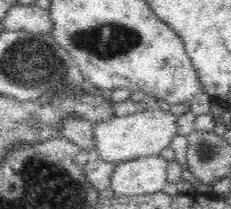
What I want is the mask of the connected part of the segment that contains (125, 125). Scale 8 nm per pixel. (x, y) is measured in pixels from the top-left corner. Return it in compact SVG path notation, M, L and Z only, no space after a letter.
M153 105L142 113L112 118L110 122L100 122L93 126L97 157L104 161L131 162L148 156L158 156L178 135L178 118L170 111Z

